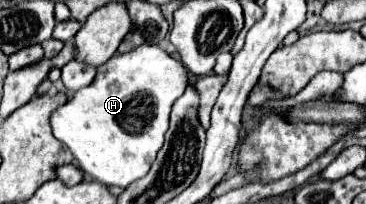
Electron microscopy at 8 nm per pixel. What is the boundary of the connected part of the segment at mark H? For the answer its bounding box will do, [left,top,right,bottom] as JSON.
[50,44,188,188]

